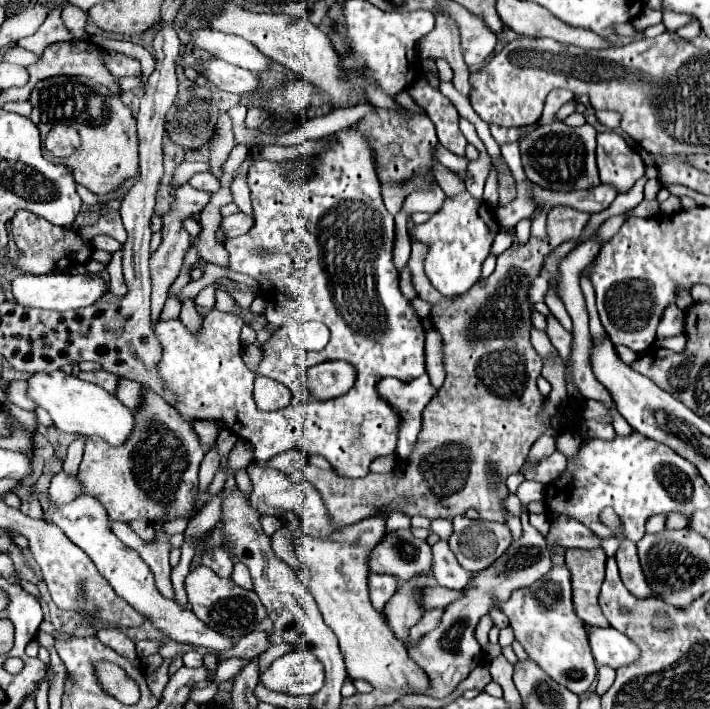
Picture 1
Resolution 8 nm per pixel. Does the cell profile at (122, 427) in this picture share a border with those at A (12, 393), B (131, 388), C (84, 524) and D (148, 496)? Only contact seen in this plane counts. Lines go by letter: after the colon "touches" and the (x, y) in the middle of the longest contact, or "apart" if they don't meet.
A: touches (27, 396)
B: touches (123, 403)
C: apart
D: touches (124, 439)

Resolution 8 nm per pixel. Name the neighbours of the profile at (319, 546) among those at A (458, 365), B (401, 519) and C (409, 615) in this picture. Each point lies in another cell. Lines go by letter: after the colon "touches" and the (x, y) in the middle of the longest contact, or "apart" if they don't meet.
A: touches (367, 516)
B: touches (386, 522)
C: touches (391, 628)

